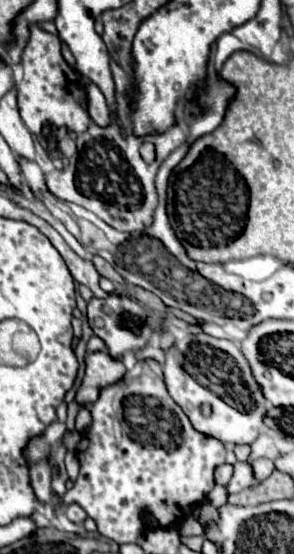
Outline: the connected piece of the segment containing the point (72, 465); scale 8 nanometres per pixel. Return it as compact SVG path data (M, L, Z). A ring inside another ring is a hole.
M69 451L69 453L67 453L67 457L65 457L65 465L67 465L69 479L71 479L71 481L75 481L75 479L77 479L77 475L79 475L79 461L77 461L77 457L75 457L75 453L73 453L73 451Z

